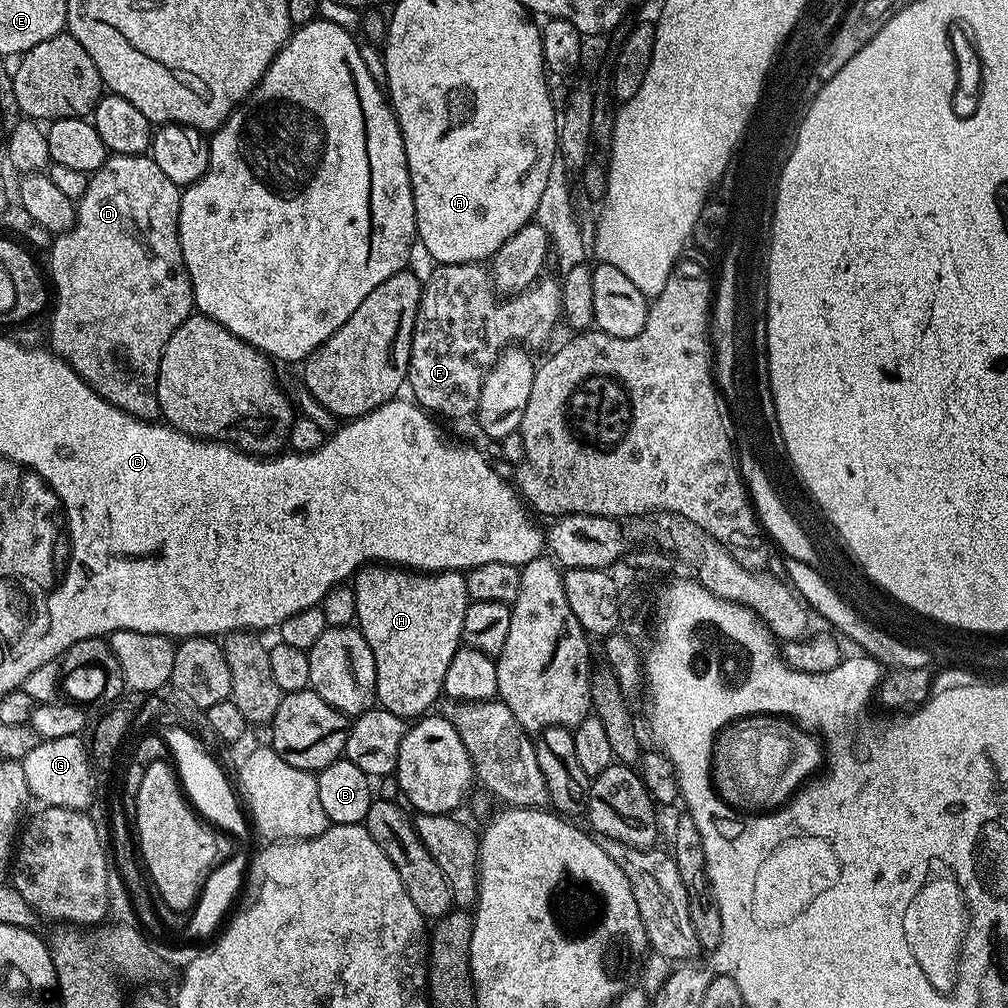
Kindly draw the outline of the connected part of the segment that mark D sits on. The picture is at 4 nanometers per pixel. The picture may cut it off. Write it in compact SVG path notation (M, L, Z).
M112 154L105 160L97 172L91 173L88 186L76 204L76 224L69 232L61 232L53 239L50 251L47 253L48 264L52 267L50 284L54 289L54 307L52 312L52 344L51 351L55 352L61 360L66 361L81 378L91 386L106 402L110 402L118 410L130 414L139 420L156 422L161 419L160 403L156 387L158 386L158 370L162 362L162 354L166 350L166 342L186 322L186 318L193 315L194 301L192 298L192 283L190 274L182 258L182 246L178 234L178 214L180 213L181 185L170 182L166 173L152 160L151 155L131 156L130 154Z

